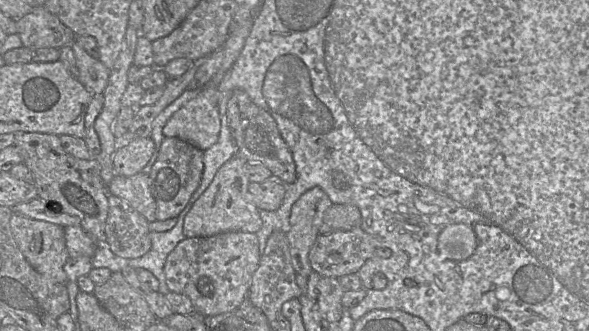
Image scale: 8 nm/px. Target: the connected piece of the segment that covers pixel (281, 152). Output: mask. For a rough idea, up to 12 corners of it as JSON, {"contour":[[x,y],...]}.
{"contour":[[252,102],[237,155],[296,181],[292,152],[275,119]]}

